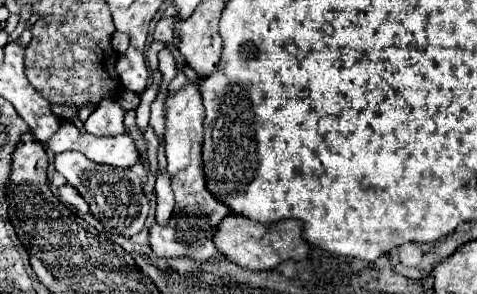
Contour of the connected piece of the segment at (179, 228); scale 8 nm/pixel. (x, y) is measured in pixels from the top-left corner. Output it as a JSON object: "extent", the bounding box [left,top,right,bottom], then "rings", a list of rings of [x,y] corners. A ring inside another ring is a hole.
{"extent":[149,68,229,260],"rings":[[[183,68],[187,76],[187,84],[175,94],[167,94],[165,98],[165,154],[167,154],[167,172],[171,176],[171,188],[175,194],[175,210],[167,226],[153,224],[149,244],[153,252],[161,256],[189,256],[195,260],[215,260],[219,250],[215,250],[213,234],[217,230],[219,220],[223,220],[229,210],[219,200],[211,196],[203,178],[203,160],[201,160],[201,144],[203,144],[203,104],[197,80],[201,76],[193,68]]]}

